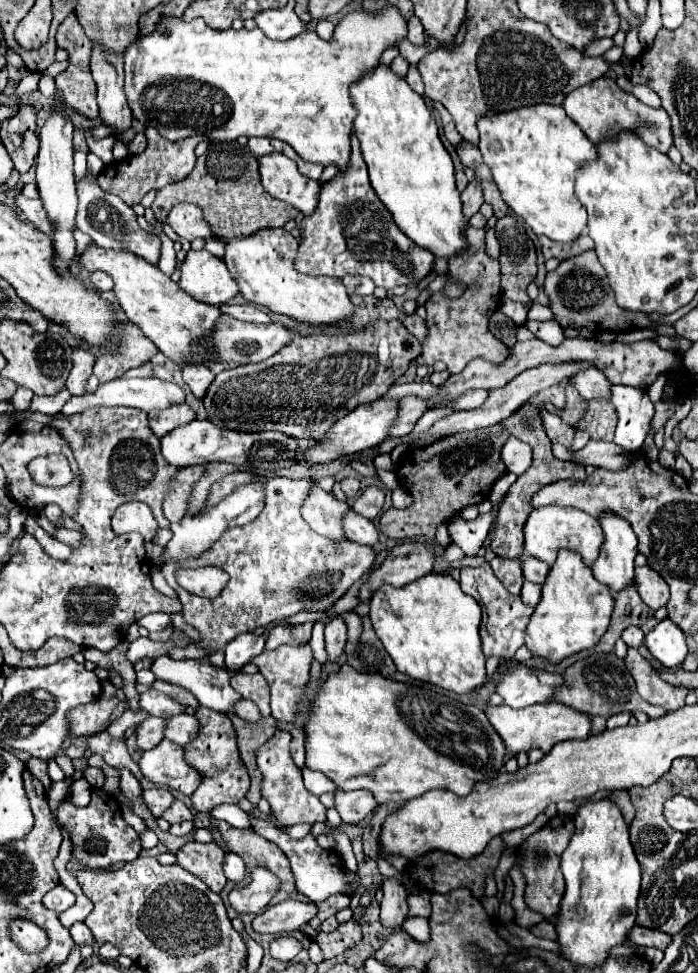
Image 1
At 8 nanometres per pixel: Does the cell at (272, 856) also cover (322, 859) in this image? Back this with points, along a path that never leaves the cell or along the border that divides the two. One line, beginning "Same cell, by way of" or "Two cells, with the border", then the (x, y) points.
Two cells, with the border (252, 827), (263, 838), (276, 844), (287, 858)

